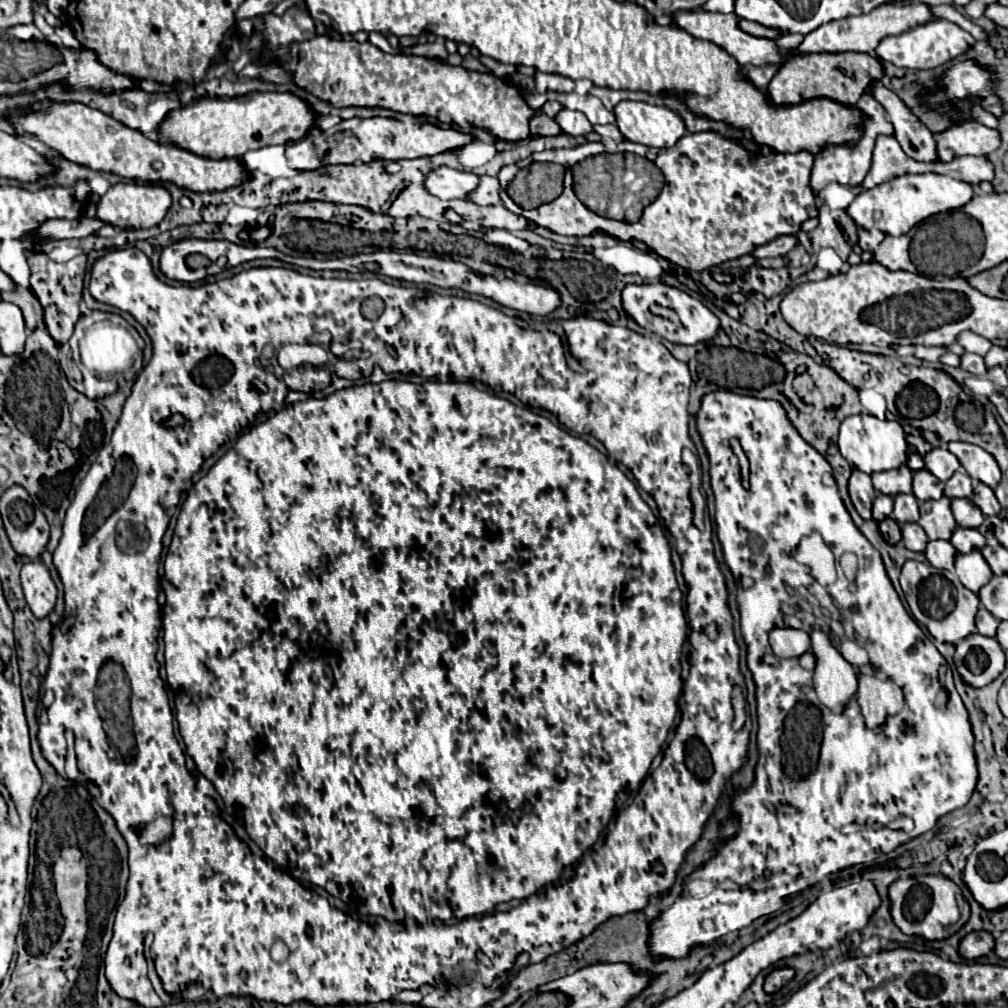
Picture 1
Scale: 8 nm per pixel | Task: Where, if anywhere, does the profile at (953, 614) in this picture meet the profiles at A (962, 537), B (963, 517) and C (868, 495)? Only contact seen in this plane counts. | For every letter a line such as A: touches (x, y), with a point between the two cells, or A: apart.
A: apart
B: apart
C: apart

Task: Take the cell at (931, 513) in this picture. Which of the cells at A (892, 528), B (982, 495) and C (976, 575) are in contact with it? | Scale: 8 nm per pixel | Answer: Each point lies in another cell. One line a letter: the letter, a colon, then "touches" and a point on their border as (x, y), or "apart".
A: apart
B: apart
C: apart

